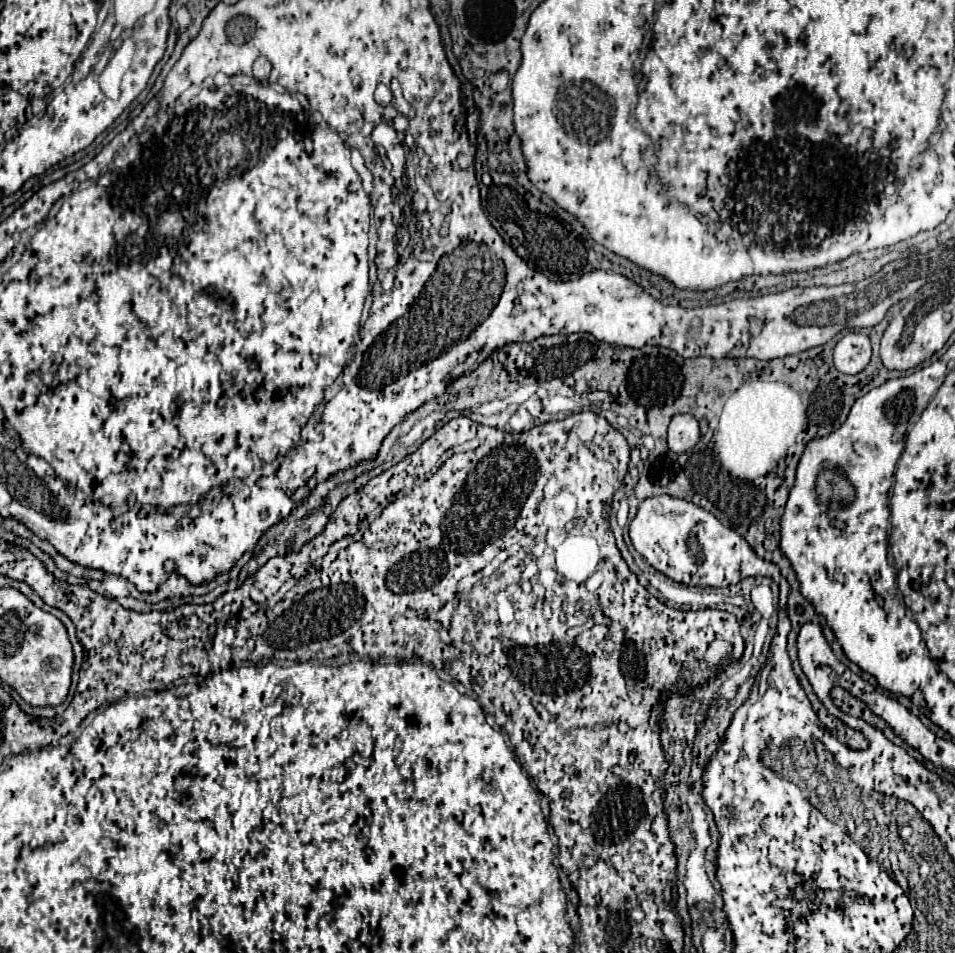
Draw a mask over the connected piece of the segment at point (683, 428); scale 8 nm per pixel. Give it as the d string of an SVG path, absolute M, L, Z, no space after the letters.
M676 414L668 426L668 448L676 454L692 450L700 440L700 426L690 414Z

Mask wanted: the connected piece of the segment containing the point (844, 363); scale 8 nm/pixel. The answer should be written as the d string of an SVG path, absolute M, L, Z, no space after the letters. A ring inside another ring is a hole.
M850 332L834 348L834 366L844 374L858 374L868 366L870 356L870 338L862 332Z

